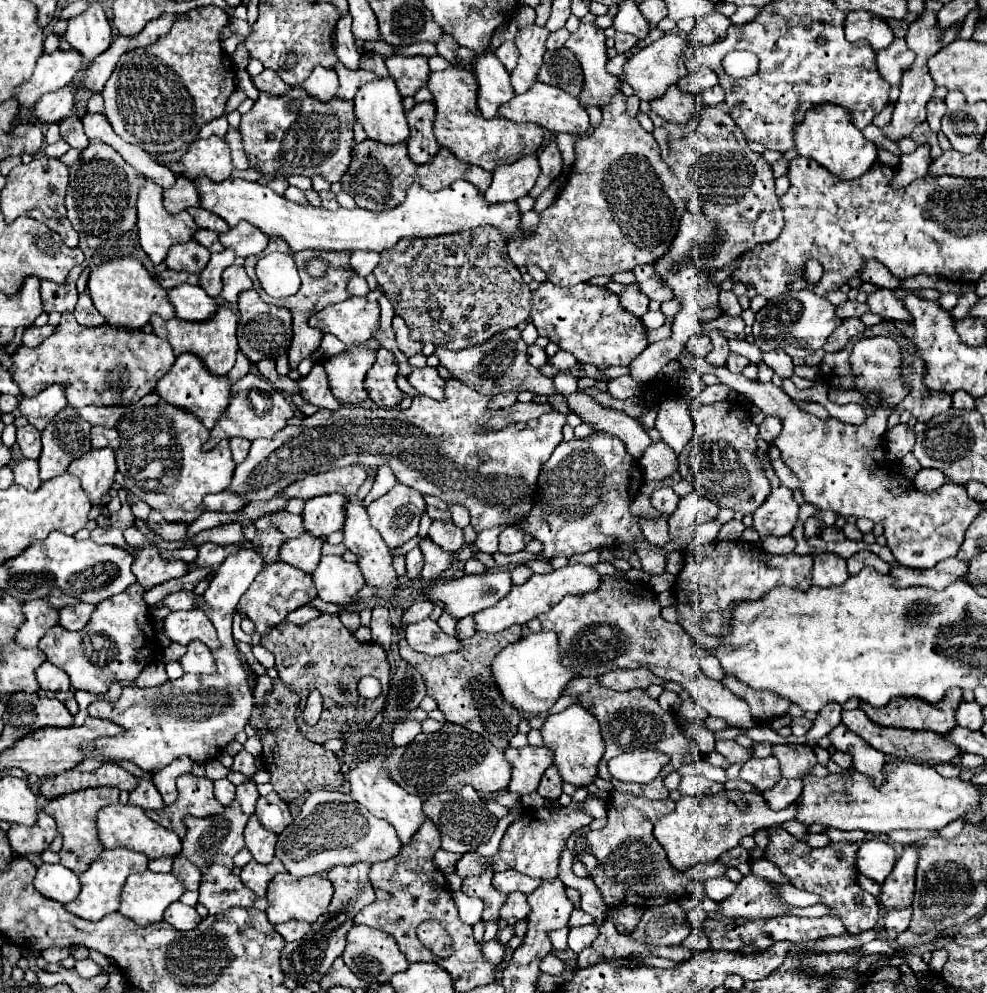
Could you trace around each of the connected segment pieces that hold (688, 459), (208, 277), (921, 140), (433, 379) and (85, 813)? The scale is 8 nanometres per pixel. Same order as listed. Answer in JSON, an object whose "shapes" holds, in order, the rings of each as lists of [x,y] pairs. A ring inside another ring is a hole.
{"shapes":[[[[728,400],[710,406],[692,402],[690,410],[696,432],[678,456],[682,478],[688,478],[698,494],[714,500],[720,508],[754,514],[770,496],[770,480],[766,478],[762,464],[756,460],[758,426],[750,420],[750,412],[732,412]]],[[[224,248],[218,254],[210,256],[208,266],[200,272],[200,286],[210,294],[210,296],[218,296],[222,290],[222,272],[224,268],[228,268],[230,264],[234,264],[234,250]]],[[[922,122],[922,124],[918,124],[918,126],[914,128],[912,140],[914,140],[916,144],[930,144],[934,158],[938,158],[938,156],[942,154],[942,152],[940,152],[940,146],[938,146],[938,136],[928,128],[926,122]]],[[[424,366],[424,368],[414,368],[408,374],[408,382],[420,392],[430,398],[442,398],[442,378],[438,376],[436,368]]],[[[110,786],[86,788],[86,790],[72,792],[68,796],[60,796],[58,800],[44,802],[44,812],[56,820],[56,826],[64,836],[64,844],[60,850],[60,862],[66,868],[74,872],[84,872],[90,868],[92,862],[98,860],[104,848],[96,834],[96,812],[98,808],[104,808],[106,804],[114,804],[114,802],[118,802],[118,788],[110,788]]]]}

